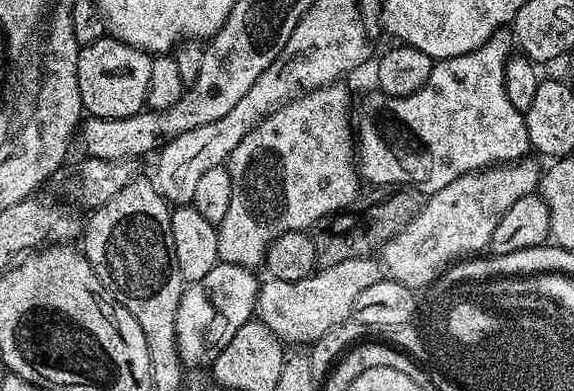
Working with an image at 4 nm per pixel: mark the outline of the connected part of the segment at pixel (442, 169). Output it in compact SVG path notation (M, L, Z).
M503 28L480 48L464 52L464 56L435 61L426 83L408 96L388 96L381 92L368 95L358 106L358 126L356 122L356 169L359 175L374 186L397 188L405 184L429 196L465 174L527 157L532 147L526 119L523 111L517 110L512 100L508 100L508 92L504 92L504 68L510 57L512 34Z

